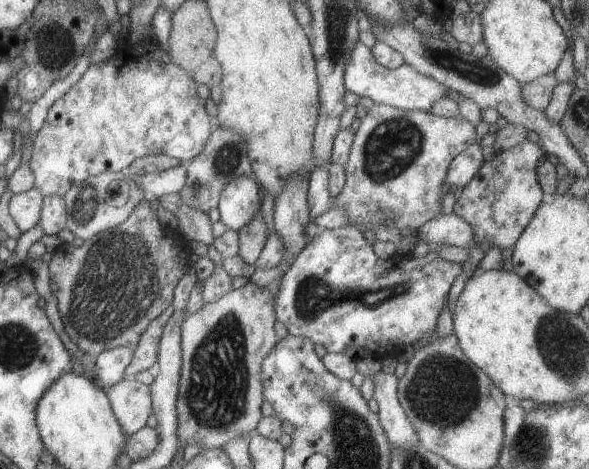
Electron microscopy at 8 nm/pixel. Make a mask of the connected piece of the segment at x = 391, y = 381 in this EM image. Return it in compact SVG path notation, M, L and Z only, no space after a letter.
M379 371L371 377L374 390L372 398L378 405L378 420L392 448L409 450L420 443L414 427L396 396L398 379Z

